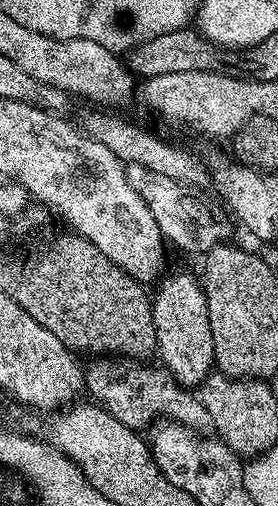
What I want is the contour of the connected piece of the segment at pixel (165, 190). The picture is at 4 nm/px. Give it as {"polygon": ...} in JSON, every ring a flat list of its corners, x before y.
{"polygon":[[129,164,126,167,126,178,130,182,130,186,134,186,134,190,138,190,138,198,142,198,142,202,146,202,146,206,150,206,150,214,154,214,154,222,158,222,158,226,160,227,160,232,165,238,165,241,169,245,172,244,176,248,181,248,182,251,184,252,200,252,199,254,207,254,209,250,212,248,217,248,219,244,225,243,229,239,228,236,228,224,226,221,223,220,222,217,220,216,215,216,214,213,212,213,212,208,208,204,203,204,202,201,199,200,198,197,195,196,194,193,195,191,189,190,185,185,179,184,174,180,174,178,166,178,163,176,163,174,158,174,154,170,150,170,147,168,147,166,138,166,137,164]]}

